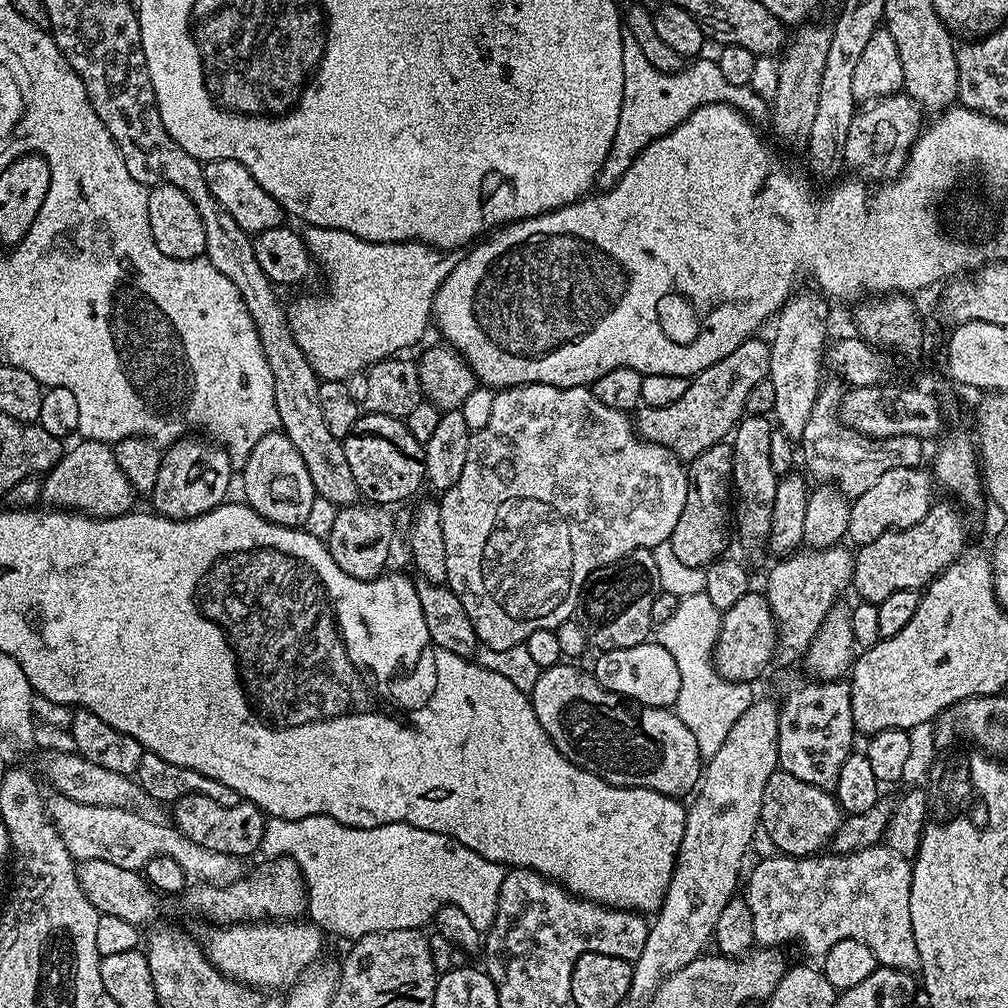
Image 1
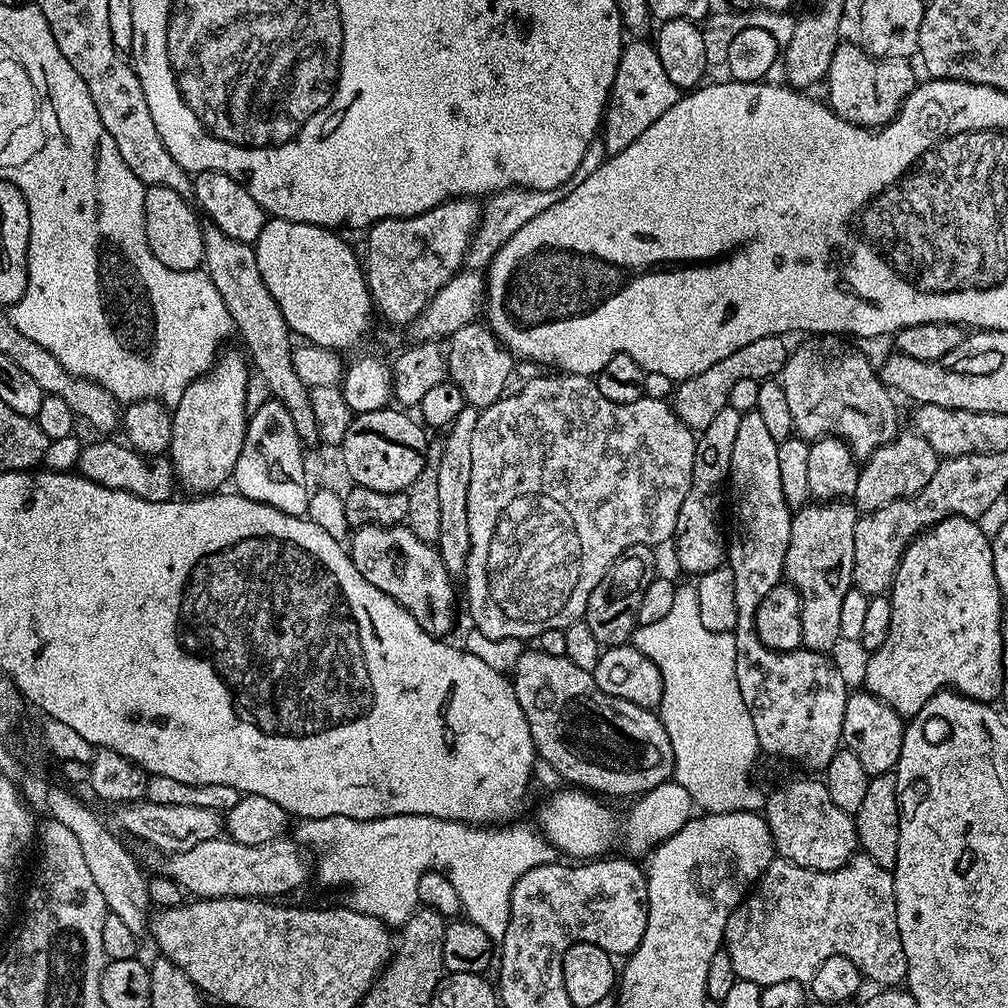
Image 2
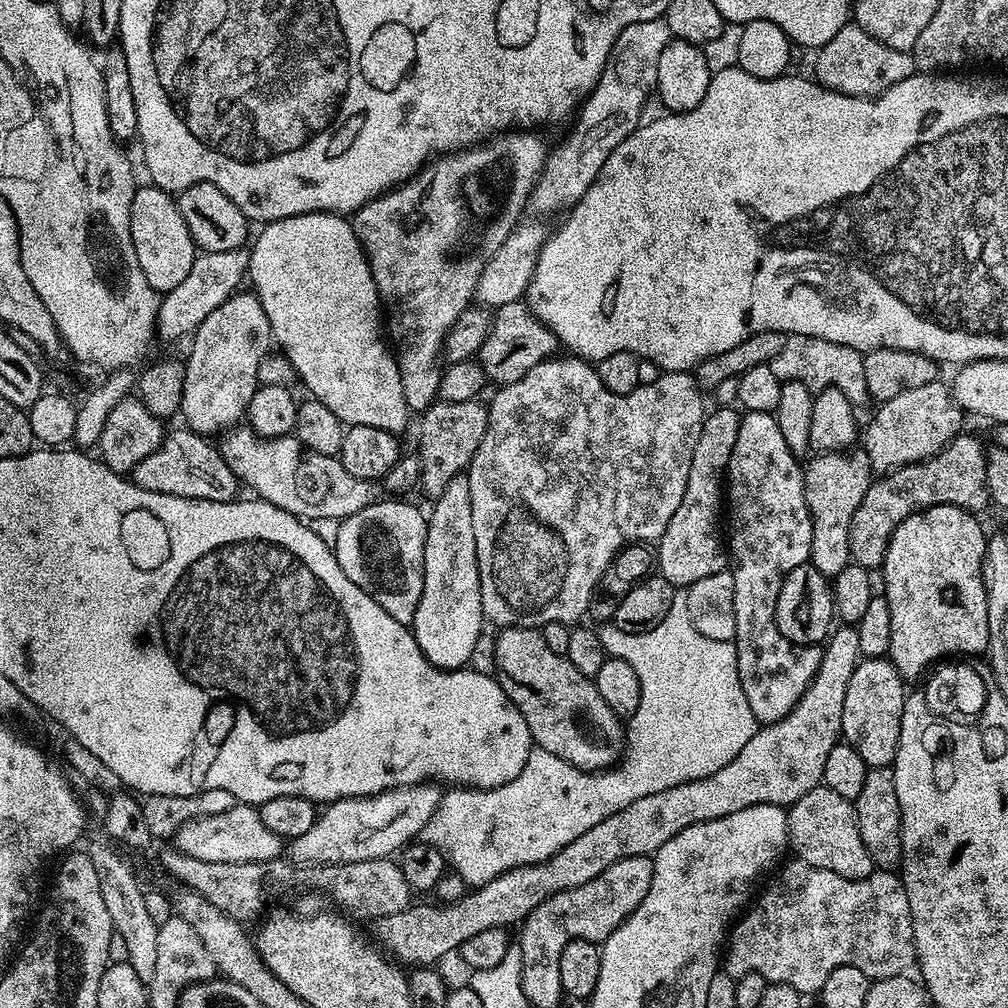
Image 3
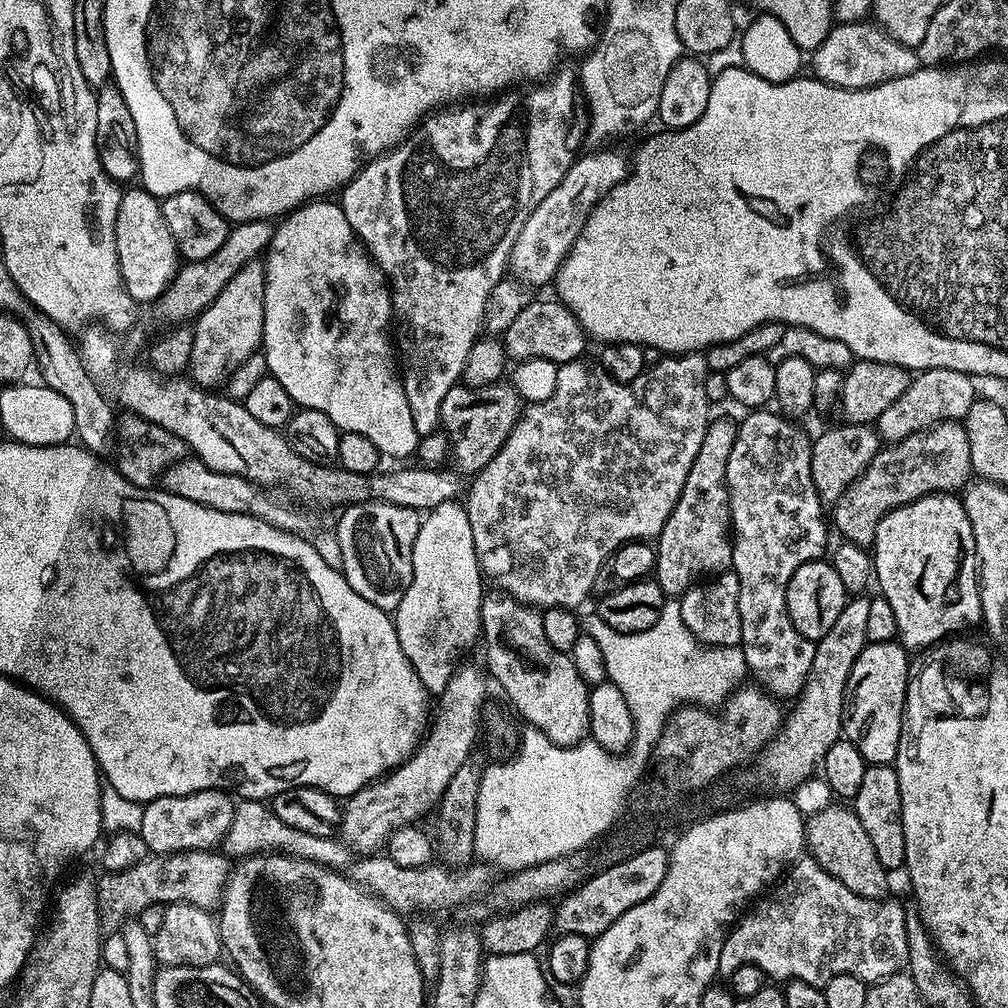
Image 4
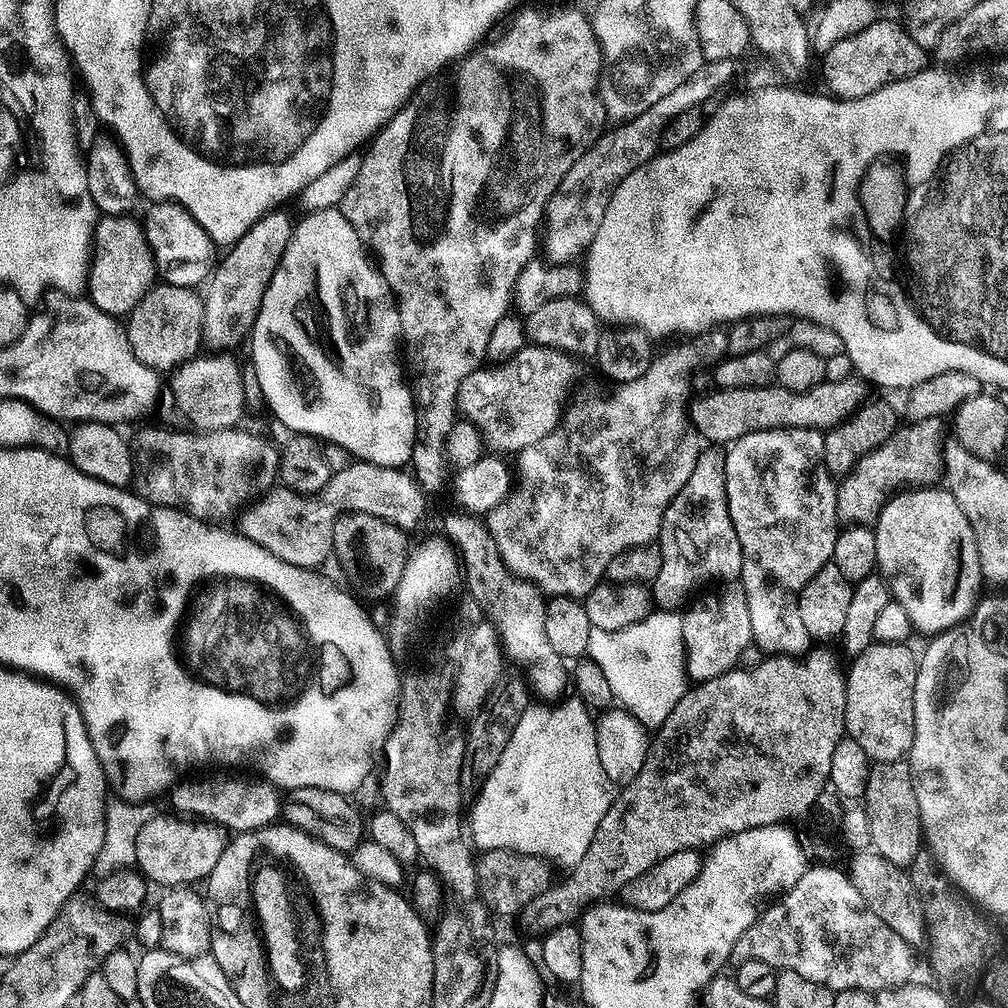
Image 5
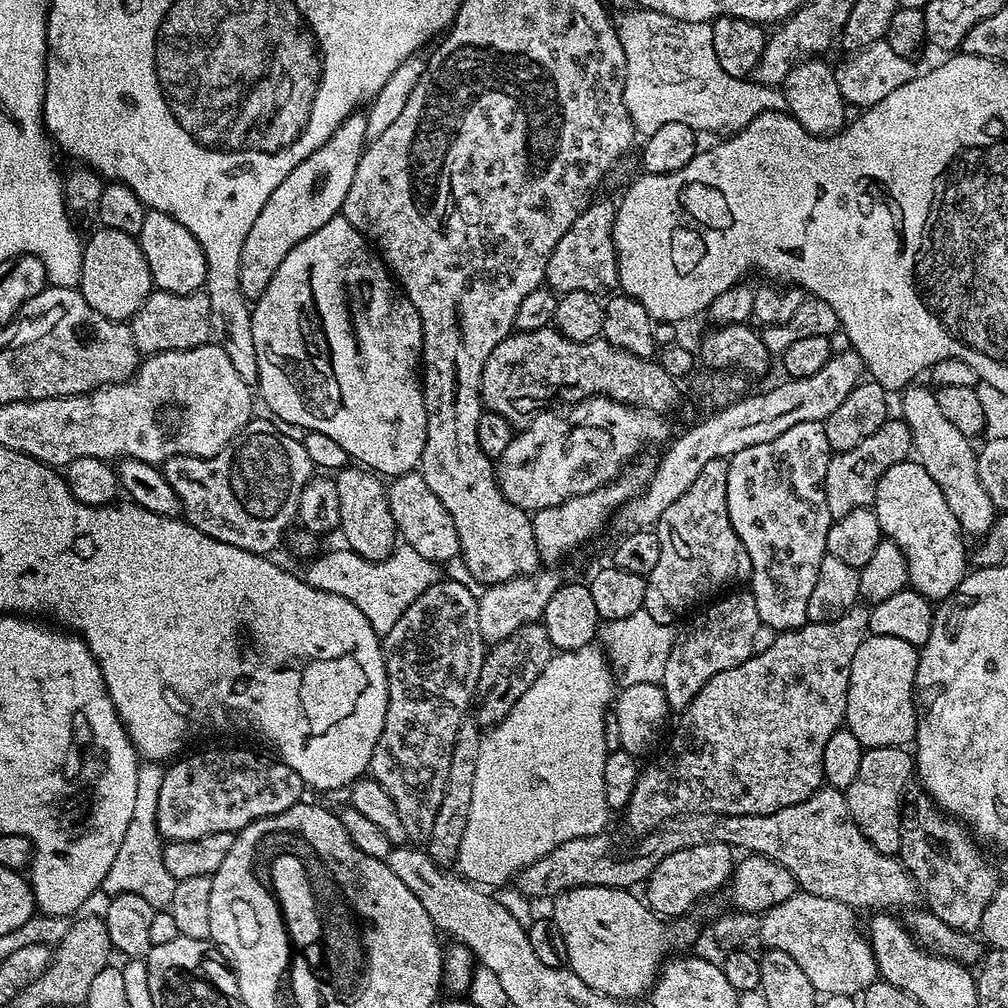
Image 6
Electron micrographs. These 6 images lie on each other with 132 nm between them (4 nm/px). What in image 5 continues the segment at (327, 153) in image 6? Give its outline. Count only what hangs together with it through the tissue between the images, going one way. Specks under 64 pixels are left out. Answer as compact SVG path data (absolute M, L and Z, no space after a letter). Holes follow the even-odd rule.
M273 210L256 220L236 244L227 249L228 252L219 257L214 271L203 289L204 297L204 344L212 350L232 350L235 344L249 339L254 322L258 318L258 310L262 306L262 298L266 298L266 290L274 278L274 270L278 270L282 254L292 241L294 220L284 210Z

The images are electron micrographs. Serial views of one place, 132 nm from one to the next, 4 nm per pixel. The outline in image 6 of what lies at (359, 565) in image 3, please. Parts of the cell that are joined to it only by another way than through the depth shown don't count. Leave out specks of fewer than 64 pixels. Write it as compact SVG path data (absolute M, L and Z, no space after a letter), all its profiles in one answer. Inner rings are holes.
M345 466L339 469L335 482L340 511L338 532L339 535L344 535L343 543L363 559L369 561L387 559L398 544L398 533L394 518L390 514L385 481L371 470L365 470L360 466Z

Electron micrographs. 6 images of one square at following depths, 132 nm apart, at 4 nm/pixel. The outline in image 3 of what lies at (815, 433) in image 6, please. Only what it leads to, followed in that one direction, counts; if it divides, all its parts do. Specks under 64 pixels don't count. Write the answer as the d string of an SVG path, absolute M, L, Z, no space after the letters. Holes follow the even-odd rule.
M744 412L740 417L738 426L738 442L734 442L734 454L730 454L728 474L726 477L726 528L728 524L728 536L726 532L726 548L730 553L730 568L734 578L734 630L736 631L736 661L738 662L738 678L742 682L742 694L746 694L746 702L750 702L750 710L754 718L761 725L773 724L784 720L794 710L794 706L800 701L800 696L806 694L814 674L822 660L822 651L811 644L795 644L790 642L778 630L776 625L776 603L778 602L778 590L782 590L784 576L790 574L798 566L809 563L812 555L812 519L810 510L806 506L806 494L804 493L804 470L801 461L792 453L790 446L786 446L786 438L782 438L782 430L778 430L778 422L771 412Z

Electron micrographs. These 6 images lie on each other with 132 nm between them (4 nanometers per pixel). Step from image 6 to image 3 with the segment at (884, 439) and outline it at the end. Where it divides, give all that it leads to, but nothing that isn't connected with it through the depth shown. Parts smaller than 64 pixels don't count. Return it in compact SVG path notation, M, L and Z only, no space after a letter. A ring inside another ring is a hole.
M961 434L953 438L951 446L938 455L931 456L920 464L907 464L906 467L896 468L892 472L873 479L870 490L866 490L866 498L858 502L858 510L854 510L854 518L850 522L851 563L869 570L879 569L884 562L888 540L898 525L912 513L923 512L935 505L957 505L971 512L979 512L978 510L985 505L988 506L990 501L986 486L986 456L985 449L983 447L980 449L976 445L974 437Z

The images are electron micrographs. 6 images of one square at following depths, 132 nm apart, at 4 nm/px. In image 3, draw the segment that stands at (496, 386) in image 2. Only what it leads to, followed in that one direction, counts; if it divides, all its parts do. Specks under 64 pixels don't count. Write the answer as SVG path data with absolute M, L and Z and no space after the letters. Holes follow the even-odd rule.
M519 300L495 309L493 326L485 336L476 356L489 381L503 386L524 377L541 361L551 359L559 346L556 335L533 315L525 301Z

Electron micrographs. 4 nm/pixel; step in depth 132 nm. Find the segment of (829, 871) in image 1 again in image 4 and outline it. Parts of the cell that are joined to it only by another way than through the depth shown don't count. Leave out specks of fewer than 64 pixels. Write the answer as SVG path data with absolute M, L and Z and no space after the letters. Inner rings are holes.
M813 858L797 860L772 890L769 900L761 899L755 905L757 908L753 907L725 935L722 954L718 954L718 973L721 977L731 978L738 966L753 964L763 970L765 977L776 982L801 980L823 986L838 974L850 974L865 982L879 982L887 976L897 975L907 965L905 905L895 904L891 898L871 900L854 894Z

